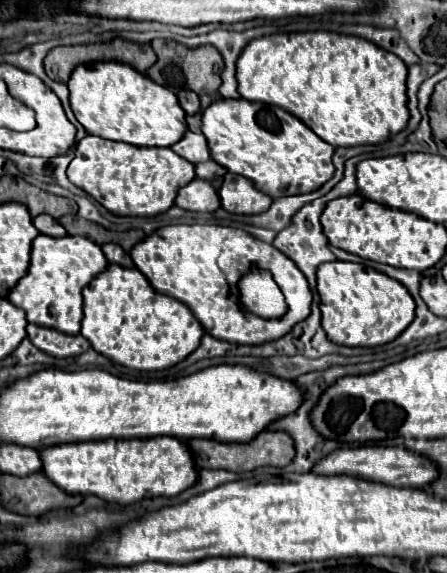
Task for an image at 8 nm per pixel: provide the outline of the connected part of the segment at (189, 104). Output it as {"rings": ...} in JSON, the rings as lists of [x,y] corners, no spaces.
{"rings":[[[181,90],[179,92],[179,104],[187,114],[197,114],[201,110],[199,96],[193,90]]]}

